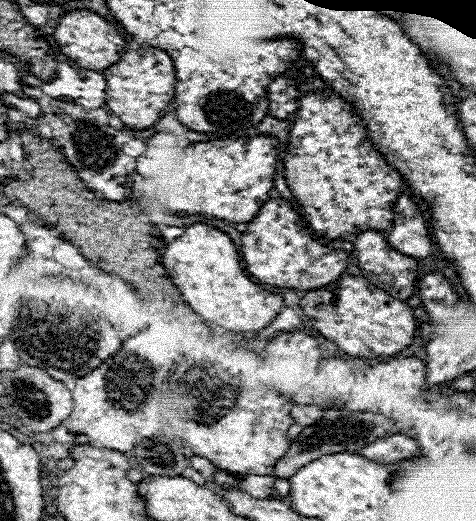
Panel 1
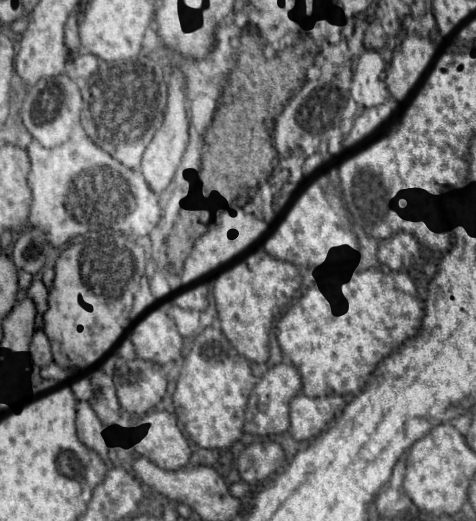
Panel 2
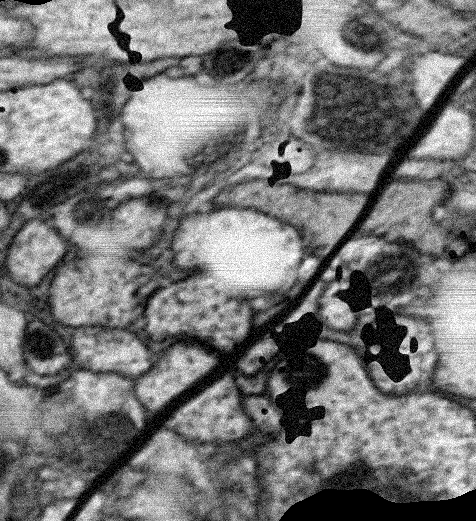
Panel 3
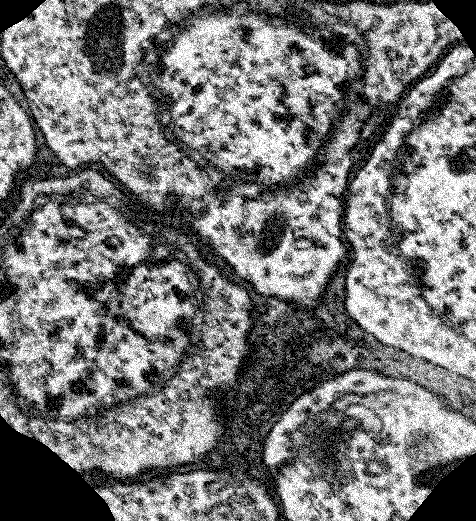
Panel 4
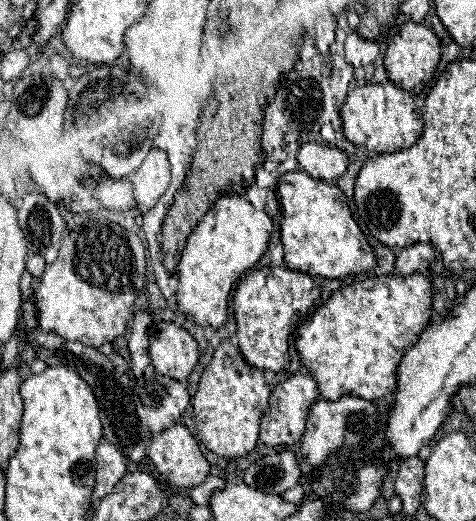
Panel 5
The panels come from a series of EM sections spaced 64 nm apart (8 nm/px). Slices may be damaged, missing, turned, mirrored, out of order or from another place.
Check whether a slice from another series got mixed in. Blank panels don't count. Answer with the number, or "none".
4

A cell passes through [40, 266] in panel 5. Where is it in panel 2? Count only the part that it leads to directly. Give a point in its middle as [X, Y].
[38, 294]

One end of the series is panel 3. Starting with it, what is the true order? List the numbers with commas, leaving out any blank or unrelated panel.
3, 5, 1, 2

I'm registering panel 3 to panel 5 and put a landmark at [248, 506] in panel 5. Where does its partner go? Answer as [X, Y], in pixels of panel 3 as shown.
[6, 332]

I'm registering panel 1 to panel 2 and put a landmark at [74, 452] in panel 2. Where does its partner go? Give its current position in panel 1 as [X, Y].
[393, 471]

